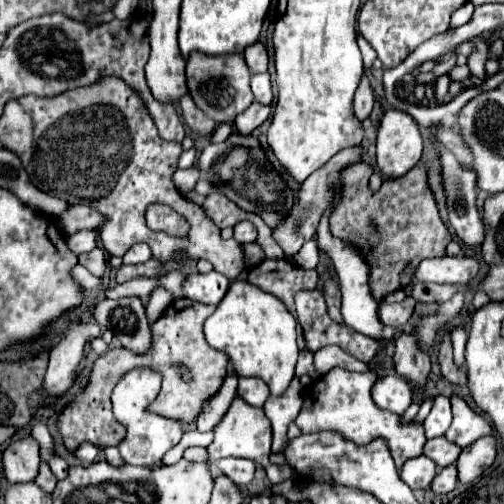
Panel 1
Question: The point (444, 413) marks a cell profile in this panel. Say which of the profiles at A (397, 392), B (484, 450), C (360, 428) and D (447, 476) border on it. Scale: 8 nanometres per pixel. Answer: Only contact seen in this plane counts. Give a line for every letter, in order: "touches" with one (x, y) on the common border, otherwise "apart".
A: apart
B: apart
C: touches (424, 431)
D: apart

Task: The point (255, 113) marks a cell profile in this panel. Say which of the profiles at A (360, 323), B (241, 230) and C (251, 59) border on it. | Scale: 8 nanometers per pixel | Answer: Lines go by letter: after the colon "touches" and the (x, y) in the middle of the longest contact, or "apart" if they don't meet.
A: apart
B: apart
C: apart

